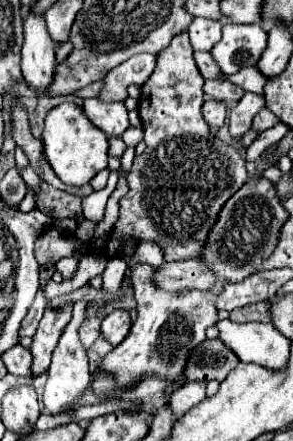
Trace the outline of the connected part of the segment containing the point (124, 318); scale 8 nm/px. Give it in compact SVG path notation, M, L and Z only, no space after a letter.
M113 309L103 321L101 321L101 333L107 341L113 345L119 345L131 329L131 317L127 309Z

